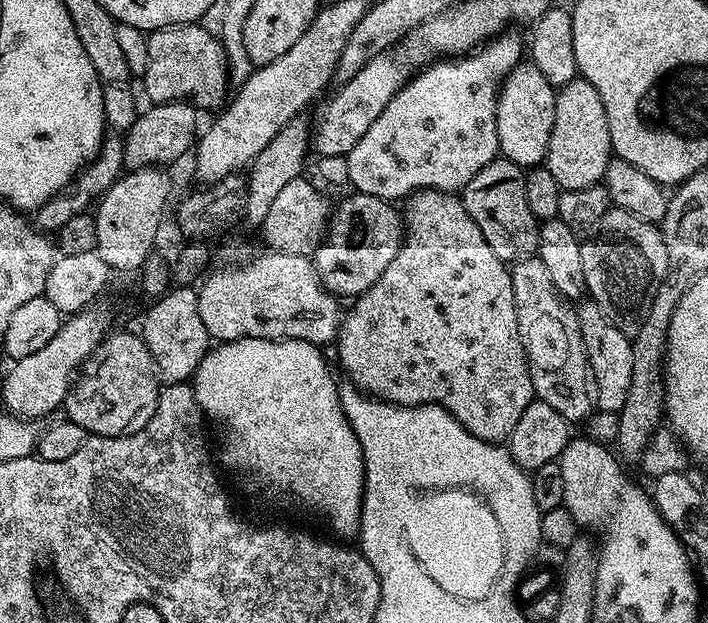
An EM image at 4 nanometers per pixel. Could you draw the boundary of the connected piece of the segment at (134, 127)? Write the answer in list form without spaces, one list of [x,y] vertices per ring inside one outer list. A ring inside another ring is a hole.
[[[171,100],[169,104],[152,104],[137,115],[136,121],[126,129],[123,137],[124,165],[128,170],[169,166],[180,160],[184,152],[191,153],[198,139],[196,128],[197,109],[183,100]]]

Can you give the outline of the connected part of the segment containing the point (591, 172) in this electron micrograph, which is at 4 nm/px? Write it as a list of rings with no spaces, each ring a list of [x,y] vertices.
[[[583,78],[559,85],[554,106],[554,130],[550,130],[546,161],[550,174],[554,174],[554,182],[558,182],[561,190],[586,190],[603,181],[606,166],[613,159],[606,106],[602,106],[598,90]]]

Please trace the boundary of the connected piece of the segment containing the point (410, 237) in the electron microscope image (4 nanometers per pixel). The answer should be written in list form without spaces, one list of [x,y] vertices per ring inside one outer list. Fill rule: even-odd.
[[[423,188],[420,192],[414,192],[407,197],[402,215],[404,217],[404,242],[400,245],[398,254],[390,266],[360,296],[351,301],[352,309],[347,309],[346,315],[340,323],[340,331],[334,341],[336,356],[344,367],[344,372],[350,383],[367,392],[369,396],[375,396],[378,400],[385,400],[387,404],[401,404],[402,406],[418,406],[419,404],[437,404],[442,406],[459,422],[474,438],[482,438],[487,444],[498,444],[507,441],[508,435],[518,426],[518,418],[522,418],[522,410],[534,399],[532,379],[528,369],[528,355],[524,353],[522,338],[518,334],[518,310],[514,310],[514,286],[512,285],[512,273],[509,265],[490,250],[490,242],[482,238],[482,230],[478,230],[478,222],[466,214],[466,206],[459,195],[450,192],[439,192],[433,188]]]

